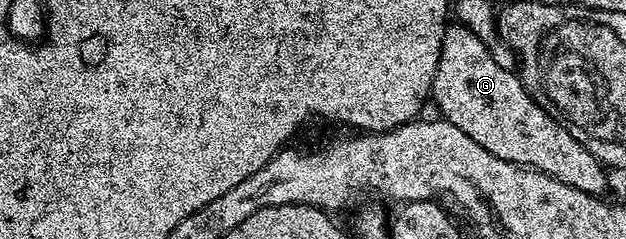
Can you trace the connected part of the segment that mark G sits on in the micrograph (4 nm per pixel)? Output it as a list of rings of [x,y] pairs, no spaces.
[[[458,23],[448,24],[431,88],[433,105],[435,101],[436,107],[443,112],[440,113],[442,120],[453,123],[453,127],[461,127],[473,143],[481,143],[481,147],[493,151],[497,159],[526,165],[561,183],[569,183],[569,187],[577,187],[577,191],[603,197],[608,173],[603,162],[581,147],[561,123],[552,119],[529,95],[518,72],[507,68],[511,67],[500,61],[492,46],[477,39],[471,29]]]

